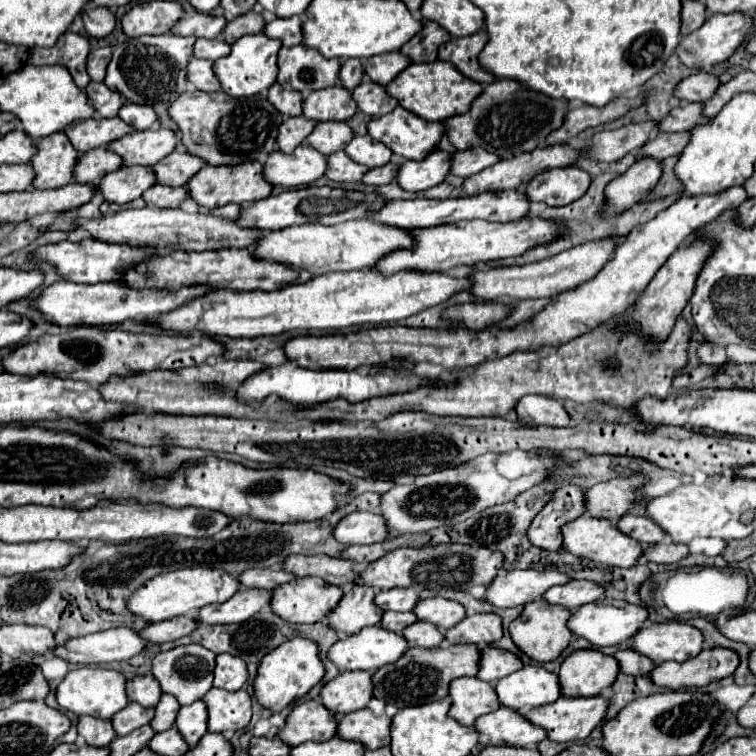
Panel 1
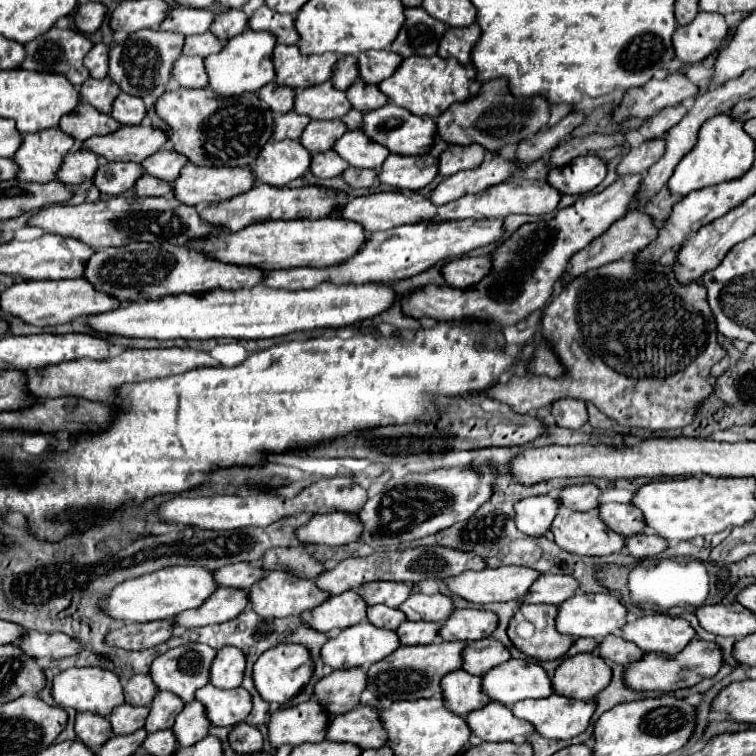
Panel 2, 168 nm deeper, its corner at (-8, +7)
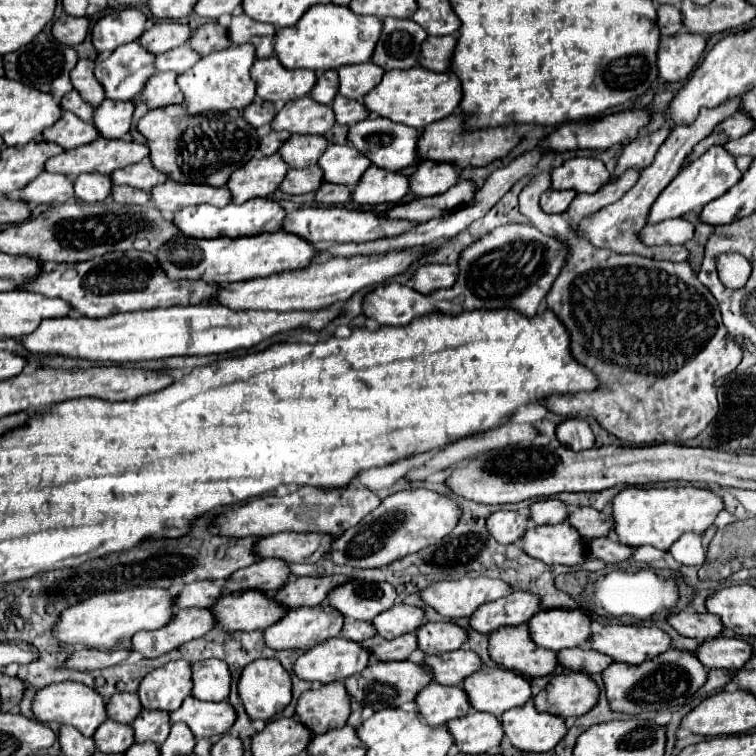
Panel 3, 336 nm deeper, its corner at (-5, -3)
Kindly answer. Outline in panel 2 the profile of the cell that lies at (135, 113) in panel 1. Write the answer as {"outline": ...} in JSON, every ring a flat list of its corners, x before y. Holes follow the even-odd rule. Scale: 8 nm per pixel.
{"outline":[[120,93,112,103,110,115,120,125,140,125,140,121,146,115,146,107,144,107,140,97,134,97,134,95,128,95,128,93]]}

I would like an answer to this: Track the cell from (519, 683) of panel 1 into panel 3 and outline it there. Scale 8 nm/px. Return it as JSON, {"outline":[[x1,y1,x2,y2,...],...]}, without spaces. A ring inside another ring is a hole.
{"outline":[[483,667,463,681,463,689,475,711,485,711,495,717,525,705,533,697,529,681,509,669]]}

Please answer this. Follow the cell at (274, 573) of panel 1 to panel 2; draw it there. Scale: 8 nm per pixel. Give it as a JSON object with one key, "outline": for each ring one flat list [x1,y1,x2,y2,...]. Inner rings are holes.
{"outline":[[234,563,224,565,214,571,214,581,218,587,234,587,234,589,248,589,254,581,264,577,262,569,252,563]]}

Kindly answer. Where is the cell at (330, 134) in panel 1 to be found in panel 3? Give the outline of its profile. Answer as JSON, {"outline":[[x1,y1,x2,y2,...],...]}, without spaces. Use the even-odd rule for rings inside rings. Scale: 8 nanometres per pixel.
{"outline":[[293,135,287,143,283,143,279,153,291,169,301,169,315,165,327,145,329,141,323,135]]}

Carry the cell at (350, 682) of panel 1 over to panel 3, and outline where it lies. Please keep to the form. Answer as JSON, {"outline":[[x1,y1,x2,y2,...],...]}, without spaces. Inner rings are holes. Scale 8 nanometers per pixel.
{"outline":[[337,681,309,689,297,703,297,715,315,735,343,727,351,715,351,695,347,695,343,683]]}

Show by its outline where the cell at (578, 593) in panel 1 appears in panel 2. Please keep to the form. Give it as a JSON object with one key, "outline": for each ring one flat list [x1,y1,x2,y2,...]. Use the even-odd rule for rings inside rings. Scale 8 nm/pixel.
{"outline":[[540,575,528,589,524,597,518,599,518,603,550,603,560,605,560,601,566,601,566,597,576,593,578,583,574,583,574,577,566,575]]}

